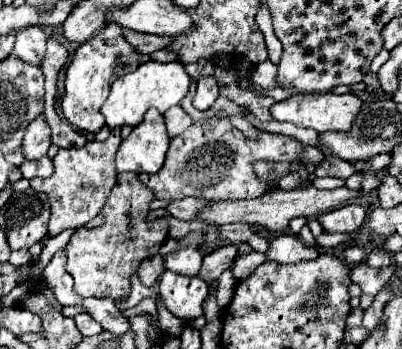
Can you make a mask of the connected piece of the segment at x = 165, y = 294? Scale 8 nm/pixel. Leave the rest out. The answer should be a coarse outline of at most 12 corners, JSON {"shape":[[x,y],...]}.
{"shape":[[165,270],[159,296],[183,320],[203,316],[209,294],[199,276]]}

